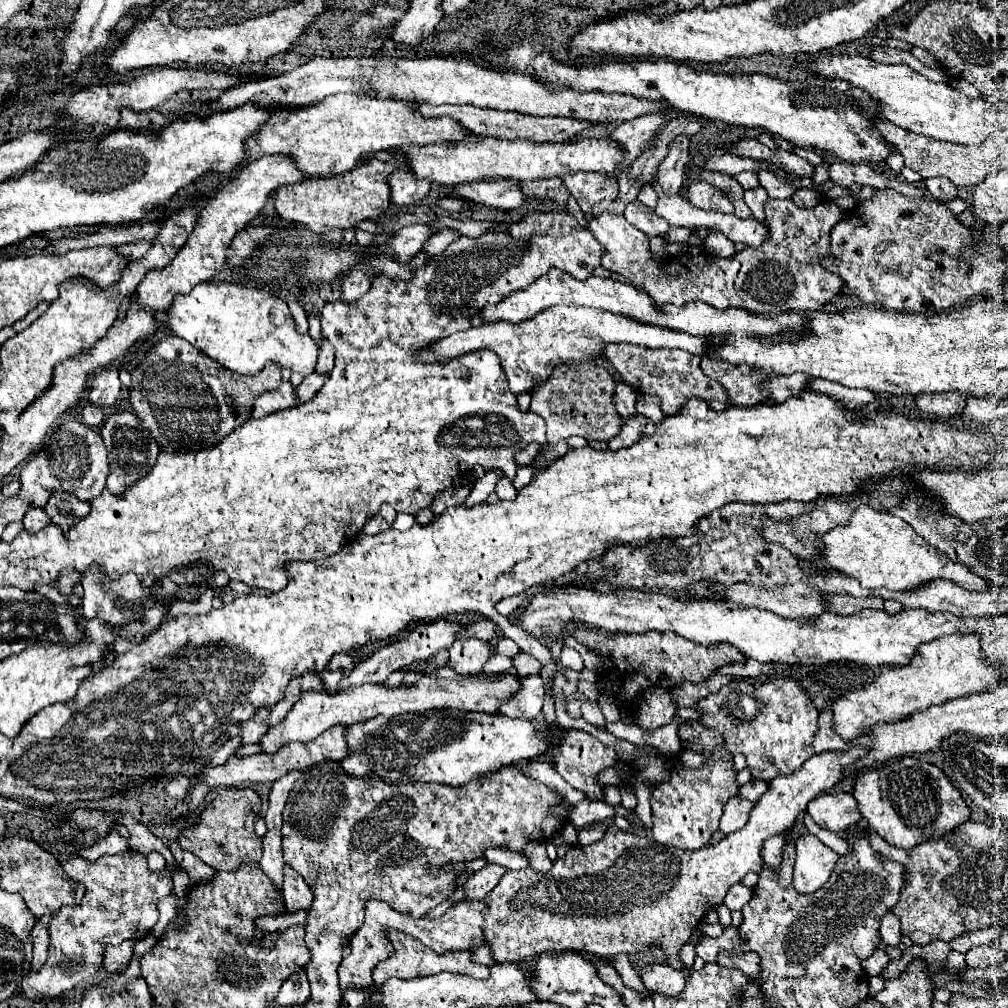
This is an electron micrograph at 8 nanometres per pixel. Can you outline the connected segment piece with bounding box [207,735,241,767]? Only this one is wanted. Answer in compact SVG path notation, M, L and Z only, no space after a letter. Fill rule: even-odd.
M237 735L237 737L231 737L231 739L217 751L215 759L213 759L207 767L215 767L215 765L219 765L219 763L225 763L231 755L235 755L235 751L237 751L239 745L241 745L241 737L239 737L239 735Z

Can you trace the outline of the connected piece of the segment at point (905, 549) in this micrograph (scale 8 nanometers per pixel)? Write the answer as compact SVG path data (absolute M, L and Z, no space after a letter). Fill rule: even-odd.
M865 505L851 515L849 525L835 527L831 533L823 535L823 547L825 561L839 573L857 579L865 589L911 591L935 579L947 579L967 591L991 589L991 585L985 579L975 577L975 573L967 565L955 563L953 559L931 547L903 519Z

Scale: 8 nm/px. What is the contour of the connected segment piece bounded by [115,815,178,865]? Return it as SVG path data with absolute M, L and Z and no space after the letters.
M121 815L121 817L115 819L115 823L127 827L127 831L129 831L129 835L131 835L131 837L129 837L129 847L131 847L131 849L137 849L137 851L143 853L143 855L149 855L151 851L157 851L157 853L163 855L166 862L170 865L178 865L173 855L171 855L171 851L167 849L167 845L163 845L153 833L149 833L135 817L131 817L131 815Z

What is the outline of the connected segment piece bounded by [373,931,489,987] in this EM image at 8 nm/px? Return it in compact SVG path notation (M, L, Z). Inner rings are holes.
M389 931L387 937L391 939L393 953L389 959L379 961L375 971L373 971L373 981L377 987L381 987L387 979L397 977L397 979L415 979L415 977L427 977L435 975L441 971L451 971L451 973L461 973L461 975L471 975L475 979L487 979L489 977L489 967L475 965L471 961L471 951L455 951L447 955L435 955L435 951L427 951L421 943L415 943L415 939L409 939L409 935L403 935L401 931Z

